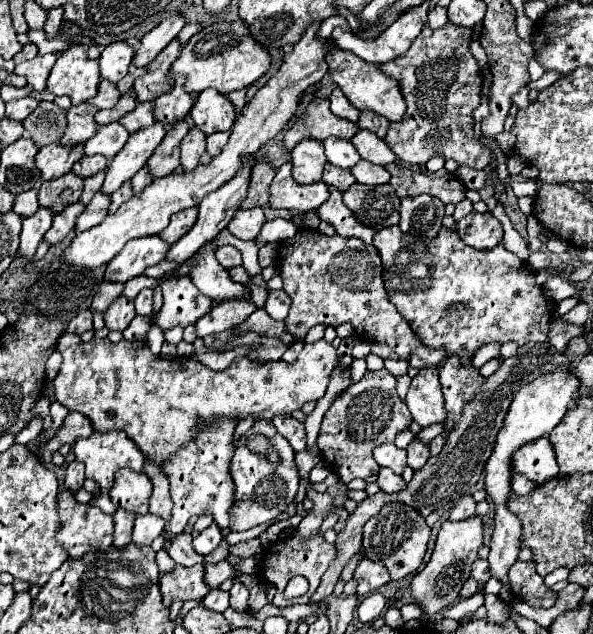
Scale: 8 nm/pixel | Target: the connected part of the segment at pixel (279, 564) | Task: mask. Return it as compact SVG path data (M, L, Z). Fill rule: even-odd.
M308 483L308 487L306 487L306 497L314 501L314 506L312 511L300 521L296 533L294 533L292 537L286 537L286 541L280 539L278 543L266 547L264 553L262 553L262 559L258 561L258 573L262 573L262 577L264 577L270 585L274 585L274 587L278 589L276 595L274 595L274 605L276 605L276 607L288 607L288 605L308 603L308 599L312 597L312 593L314 593L316 587L320 585L320 577L322 577L324 571L328 569L330 561L336 557L336 547L334 547L332 543L326 543L323 533L320 531L322 521L324 521L324 519L330 515L330 511L332 511L332 497L330 497L328 493L316 493L314 487L312 487L312 483ZM296 575L306 577L308 583L310 583L310 589L308 589L308 593L302 595L302 597L286 599L286 597L284 597L284 587L286 587L286 583L288 583L292 577L296 577Z

